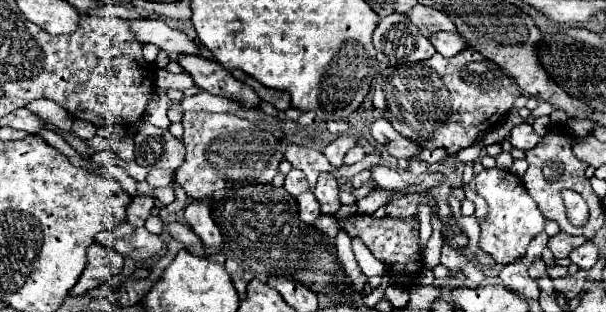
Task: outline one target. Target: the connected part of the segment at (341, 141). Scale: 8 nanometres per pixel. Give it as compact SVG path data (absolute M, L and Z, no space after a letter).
M354 134L340 136L340 138L336 138L334 142L330 142L322 152L324 152L324 156L328 158L328 162L330 162L332 166L342 166L344 154L346 154L350 148L358 146L358 140L360 140L360 138L354 136Z

